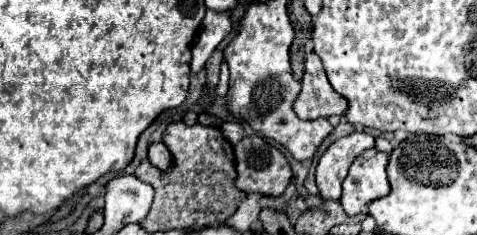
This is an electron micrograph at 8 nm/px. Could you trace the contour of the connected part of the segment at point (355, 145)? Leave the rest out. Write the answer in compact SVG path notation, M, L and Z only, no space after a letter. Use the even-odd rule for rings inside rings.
M354 131L352 135L336 139L320 157L316 167L316 185L320 189L322 199L338 199L342 189L342 181L348 175L348 165L352 165L354 157L372 149L374 137L364 131Z

